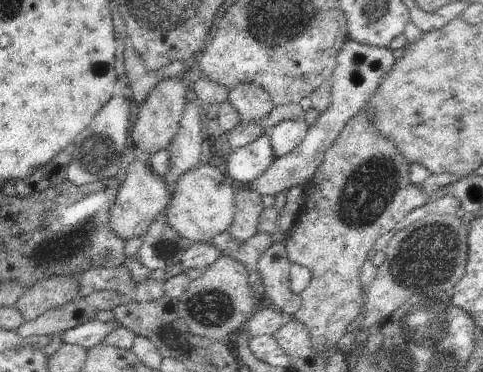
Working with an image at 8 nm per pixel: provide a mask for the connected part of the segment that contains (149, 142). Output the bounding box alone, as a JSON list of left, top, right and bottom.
[130,78,188,155]

